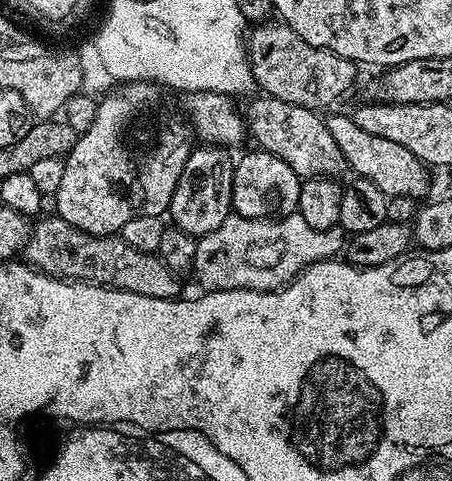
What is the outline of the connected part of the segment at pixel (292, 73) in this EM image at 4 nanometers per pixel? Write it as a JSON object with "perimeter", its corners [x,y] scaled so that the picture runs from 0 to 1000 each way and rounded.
{"perimeter":[[[588,42],[577,50],[560,56],[562,64],[551,64],[549,77],[544,79],[544,112],[553,119],[553,139],[558,141],[558,154],[562,158],[562,177],[582,198],[608,204],[611,208],[628,208],[637,216],[655,216],[664,225],[681,225],[684,229],[699,229],[706,233],[719,231],[719,220],[730,220],[737,212],[748,212],[774,185],[783,179],[783,168],[792,162],[794,139],[774,121],[761,116],[743,116],[743,108],[732,104],[719,104],[717,100],[699,100],[690,91],[681,91],[681,83],[664,83],[664,75],[655,75],[655,67],[646,67],[646,58],[637,58],[631,46],[622,42]]]}

